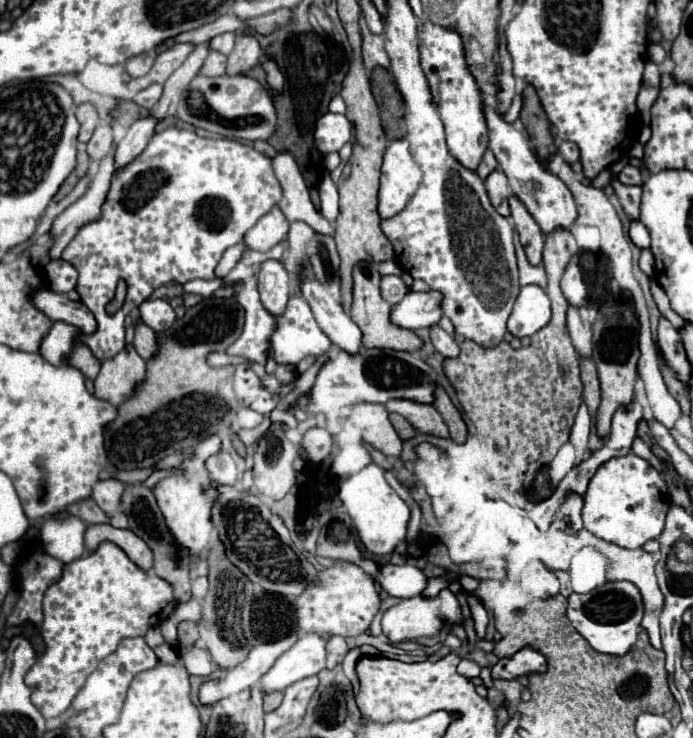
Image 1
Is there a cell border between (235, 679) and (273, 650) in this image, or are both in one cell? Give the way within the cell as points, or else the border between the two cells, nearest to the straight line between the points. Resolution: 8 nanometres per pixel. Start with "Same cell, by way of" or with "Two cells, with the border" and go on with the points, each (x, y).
Same cell, by way of (256, 663)

